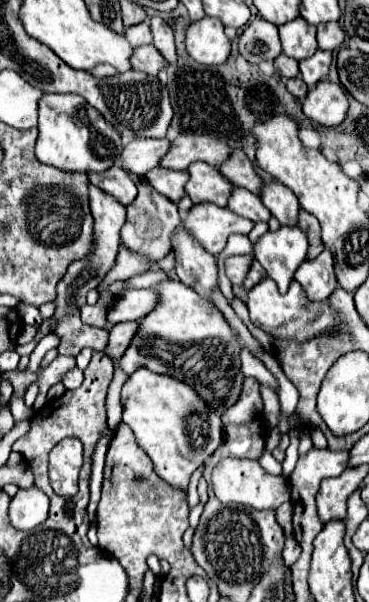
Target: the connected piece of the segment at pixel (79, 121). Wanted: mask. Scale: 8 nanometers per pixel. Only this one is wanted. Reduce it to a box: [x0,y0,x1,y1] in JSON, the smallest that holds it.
[36,93,122,173]

